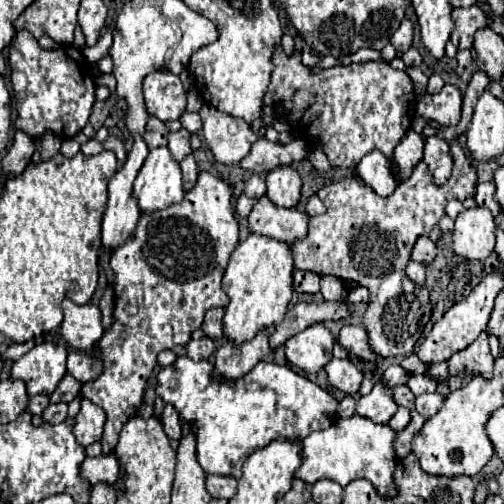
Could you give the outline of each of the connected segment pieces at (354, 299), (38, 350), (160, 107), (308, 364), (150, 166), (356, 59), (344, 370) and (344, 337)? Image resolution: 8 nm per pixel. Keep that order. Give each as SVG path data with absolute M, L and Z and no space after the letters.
M357 286L355 289L350 291L346 297L346 301L349 303L368 303L370 292L368 289L362 286Z
M62 341L34 345L12 365L12 379L26 383L28 395L52 395L66 375L68 349Z
M168 71L150 73L144 79L144 101L150 115L160 121L176 121L186 111L186 91L180 79Z
M310 325L284 343L286 359L304 373L316 373L332 359L334 335L322 325Z
M158 147L148 153L132 193L138 199L140 209L148 213L182 201L182 171L168 147Z
M358 49L352 55L344 55L340 59L342 65L350 65L350 63L364 63L364 61L380 61L380 51L374 49Z
M332 359L326 365L326 373L328 373L328 381L336 389L340 389L348 395L358 395L364 375L348 359Z
M344 325L340 335L338 335L338 343L364 361L376 361L378 359L378 355L372 351L372 347L368 343L368 333L362 327Z

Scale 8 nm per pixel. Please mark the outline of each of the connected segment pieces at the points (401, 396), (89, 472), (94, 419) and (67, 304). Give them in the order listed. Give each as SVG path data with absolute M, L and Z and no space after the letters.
M406 385L394 387L392 389L392 399L394 399L396 405L402 405L406 409L414 409L414 395L412 395L412 391Z
M100 455L100 457L86 457L84 465L80 467L84 477L96 485L96 483L110 483L114 485L118 479L118 461L114 455Z
M82 399L82 409L76 415L76 425L74 425L74 435L82 447L100 441L102 439L102 429L106 423L106 413L98 405L94 405L88 399Z
M64 299L62 311L64 311L64 321L60 325L62 337L74 349L80 349L80 351L94 347L94 343L104 333L102 313L100 313L98 305L94 305L94 303L76 305L70 299Z

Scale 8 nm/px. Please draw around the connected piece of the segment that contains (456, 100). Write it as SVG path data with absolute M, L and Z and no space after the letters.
M444 85L440 93L426 93L416 101L416 113L424 119L438 121L442 125L456 125L460 121L462 93L454 85Z

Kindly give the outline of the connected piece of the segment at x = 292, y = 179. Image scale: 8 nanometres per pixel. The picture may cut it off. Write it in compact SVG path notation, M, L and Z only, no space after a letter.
M284 165L266 175L266 195L280 207L294 207L300 199L302 179L292 165Z

